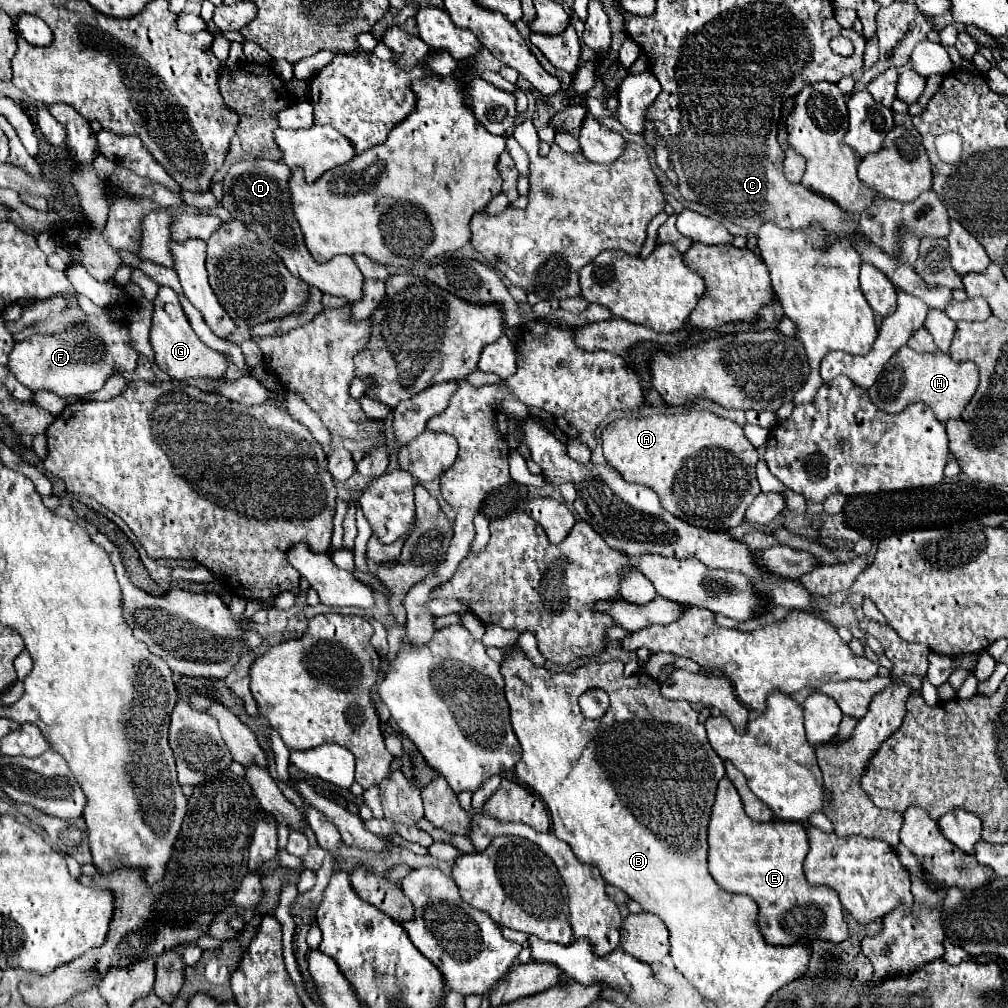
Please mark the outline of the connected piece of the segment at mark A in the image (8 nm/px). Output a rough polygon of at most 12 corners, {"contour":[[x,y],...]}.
{"contour":[[711,411],[615,419],[605,459],[701,529],[759,495],[757,449]]}

